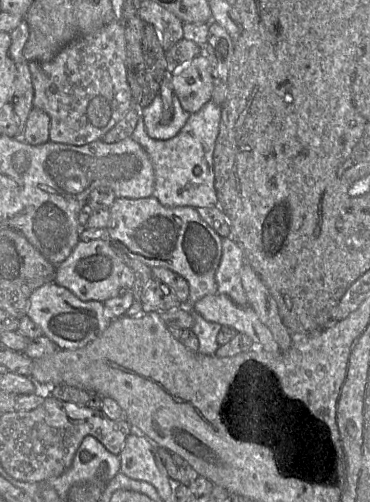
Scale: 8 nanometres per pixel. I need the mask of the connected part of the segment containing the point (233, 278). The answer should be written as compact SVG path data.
M223 238L222 249L215 275L218 293L227 295L239 306L247 306L249 303L241 281L241 268L246 262L244 251L233 238Z

